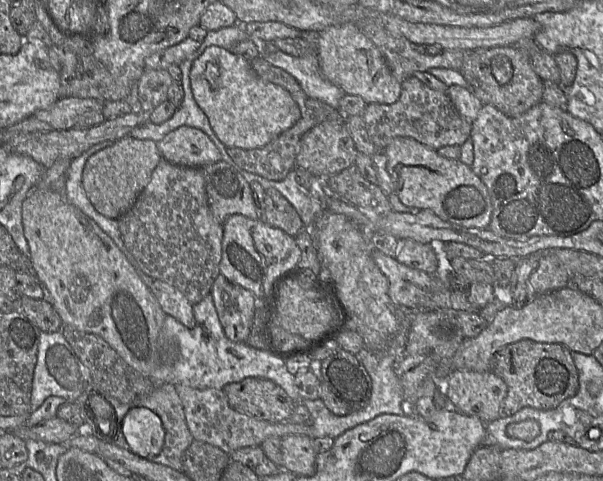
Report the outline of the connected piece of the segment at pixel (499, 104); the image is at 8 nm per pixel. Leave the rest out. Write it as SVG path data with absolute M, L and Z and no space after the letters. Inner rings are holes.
M512 46L466 50L459 72L469 84L467 90L478 98L483 105L492 105L508 117L518 117L543 101L543 81L531 67L530 56L525 51Z

